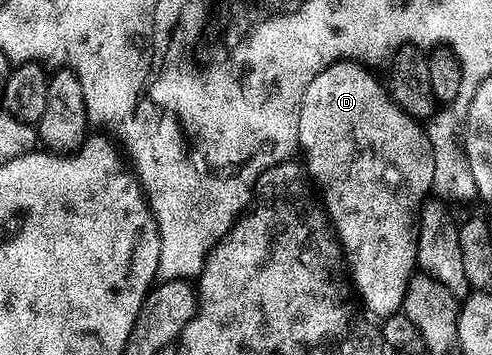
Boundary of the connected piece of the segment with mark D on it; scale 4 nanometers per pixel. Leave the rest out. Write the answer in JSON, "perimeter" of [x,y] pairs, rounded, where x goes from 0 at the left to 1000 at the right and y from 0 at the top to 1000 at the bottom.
{"perimeter":[[[691,169],[685,180],[669,180],[634,231],[626,231],[626,254],[618,254],[618,276],[610,287],[610,377],[606,380],[606,414],[612,437],[622,437],[618,470],[630,487],[630,504],[650,572],[663,589],[663,606],[677,639],[679,662],[687,668],[687,685],[695,690],[695,715],[701,752],[707,758],[715,811],[732,837],[732,856],[754,893],[783,896],[817,876],[821,828],[835,777],[843,775],[850,738],[850,670],[846,662],[846,611],[862,572],[876,549],[880,439],[878,411],[866,386],[864,358],[843,330],[831,327],[799,276],[793,273],[787,239],[776,237],[758,214],[750,189],[726,175]]]}

